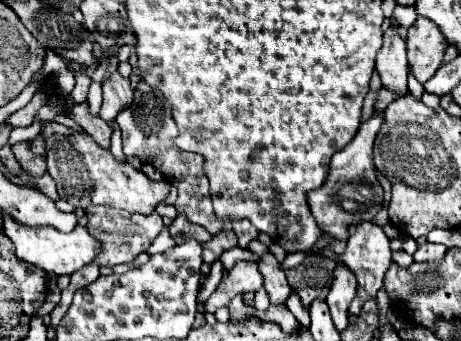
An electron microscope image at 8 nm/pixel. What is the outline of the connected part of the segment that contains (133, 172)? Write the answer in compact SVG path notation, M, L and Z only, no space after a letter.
M46 122L38 136L46 144L48 172L58 186L60 198L74 204L76 208L86 210L94 204L106 204L128 212L152 214L170 192L168 182L154 182L140 168L116 160L110 150L96 144L84 130L72 130L58 122Z

